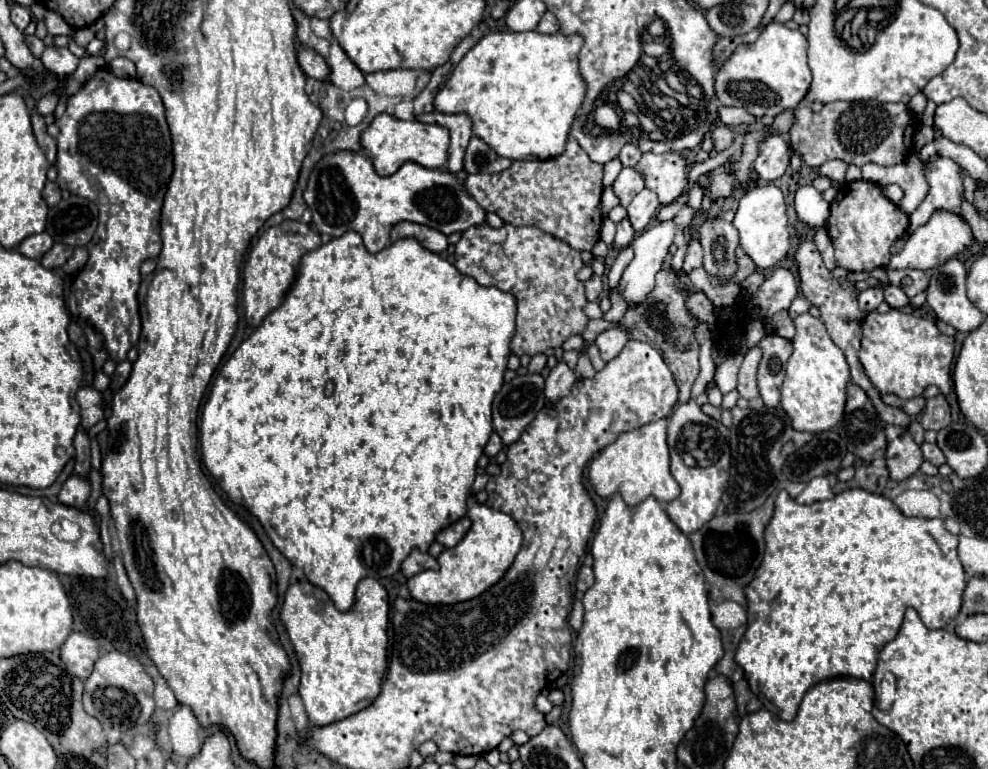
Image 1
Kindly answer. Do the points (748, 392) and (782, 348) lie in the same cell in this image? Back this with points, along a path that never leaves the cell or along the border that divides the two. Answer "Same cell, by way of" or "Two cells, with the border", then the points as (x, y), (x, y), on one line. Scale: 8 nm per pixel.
Two cells, with the border (757, 345), (762, 350), (762, 358), (757, 370), (759, 399)

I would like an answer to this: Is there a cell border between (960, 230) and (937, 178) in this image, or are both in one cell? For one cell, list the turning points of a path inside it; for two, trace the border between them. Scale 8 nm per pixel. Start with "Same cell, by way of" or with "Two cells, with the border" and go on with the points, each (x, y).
Two cells, with the border (907, 235), (912, 234), (918, 227), (927, 223), (938, 209), (947, 209), (949, 212), (953, 212), (953, 214), (961, 214)

